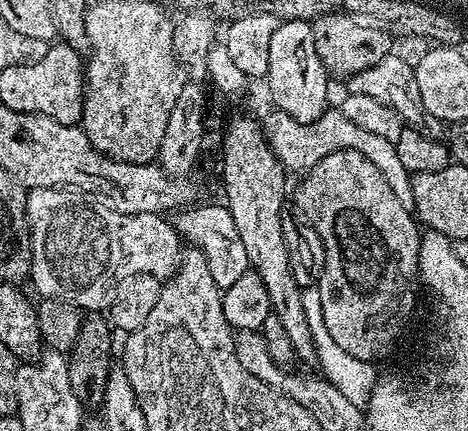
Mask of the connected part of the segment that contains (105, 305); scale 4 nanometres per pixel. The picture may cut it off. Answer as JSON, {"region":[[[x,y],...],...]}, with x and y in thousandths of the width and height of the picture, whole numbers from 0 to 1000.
{"region":[[[73,436],[60,445],[58,455],[58,510],[60,538],[66,548],[66,622],[62,626],[64,659],[85,677],[85,687],[96,694],[145,698],[173,722],[209,729],[237,717],[237,710],[259,673],[259,664],[274,650],[303,636],[321,636],[323,643],[338,643],[344,650],[359,647],[376,631],[385,613],[385,589],[389,582],[389,552],[374,522],[357,515],[359,506],[344,494],[333,497],[269,497],[250,487],[233,466],[212,457],[205,448],[175,443],[167,436]]]}

